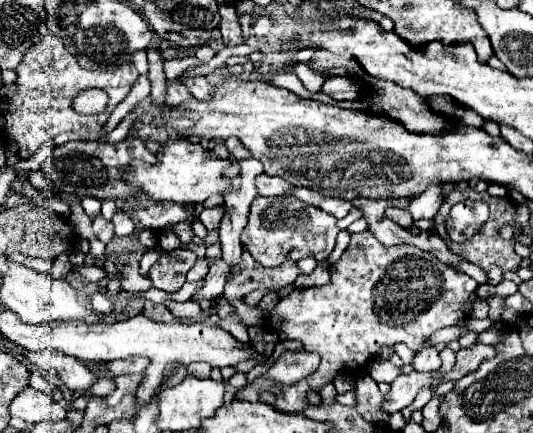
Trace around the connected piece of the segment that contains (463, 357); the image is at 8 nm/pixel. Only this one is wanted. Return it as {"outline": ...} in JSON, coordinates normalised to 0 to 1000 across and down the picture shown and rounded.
{"outline":[[[889,792],[889,797],[874,801],[874,806],[863,806],[856,815],[856,838],[852,838],[848,857],[841,857],[841,861],[822,857],[822,875],[826,880],[856,880],[856,875],[867,875],[871,866],[893,857],[908,829],[931,824],[931,815],[934,815],[931,801],[908,797],[908,792]]]}

